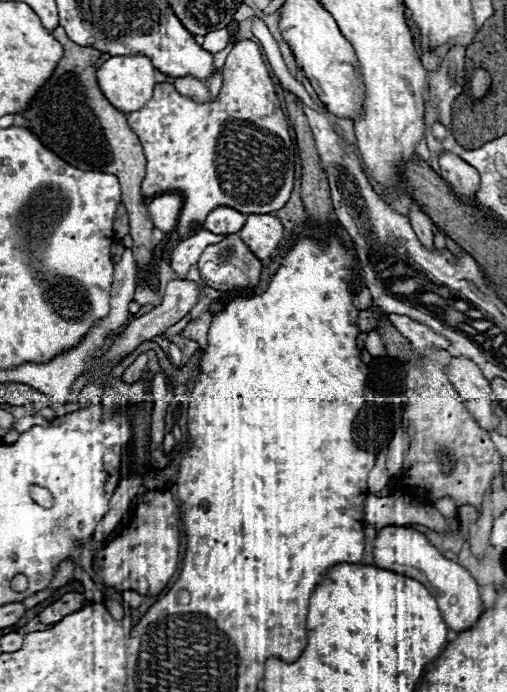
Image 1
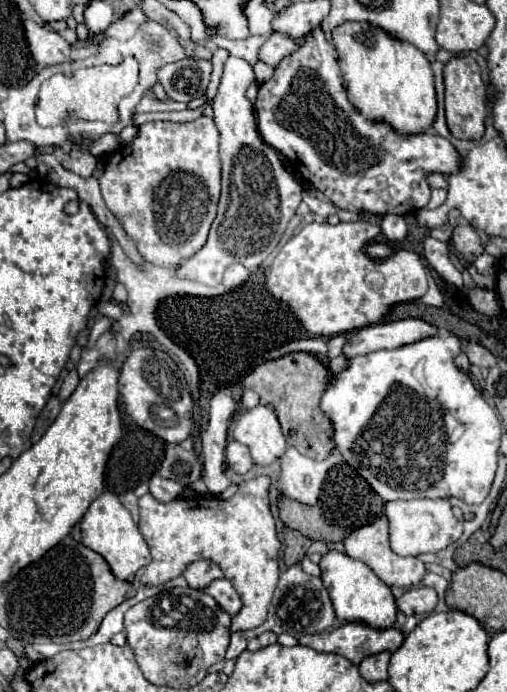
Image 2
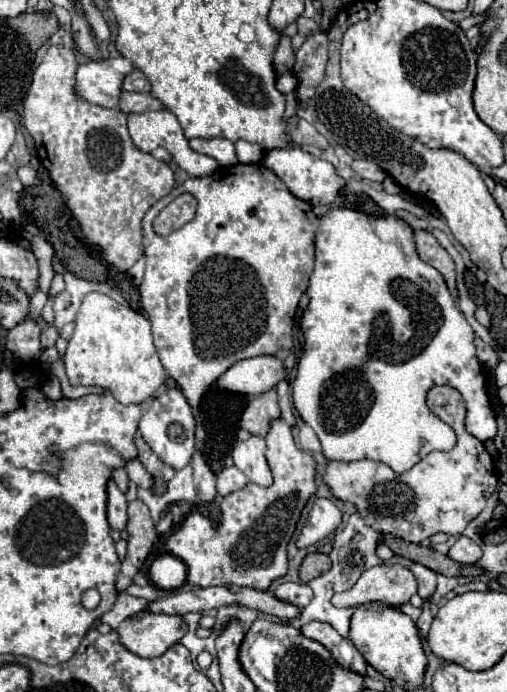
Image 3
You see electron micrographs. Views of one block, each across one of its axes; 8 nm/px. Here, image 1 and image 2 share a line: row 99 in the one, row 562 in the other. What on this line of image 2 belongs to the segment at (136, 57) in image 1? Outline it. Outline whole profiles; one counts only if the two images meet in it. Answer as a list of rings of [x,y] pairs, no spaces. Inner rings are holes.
[[[104,492],[100,498],[96,498],[90,504],[90,508],[86,510],[86,514],[82,518],[82,526],[80,528],[82,528],[82,542],[84,542],[84,546],[88,546],[90,550],[98,552],[108,562],[112,574],[118,580],[134,582],[136,572],[142,566],[148,566],[148,562],[152,560],[148,544],[144,542],[138,526],[134,524],[132,516],[130,516],[130,512],[110,492]]]

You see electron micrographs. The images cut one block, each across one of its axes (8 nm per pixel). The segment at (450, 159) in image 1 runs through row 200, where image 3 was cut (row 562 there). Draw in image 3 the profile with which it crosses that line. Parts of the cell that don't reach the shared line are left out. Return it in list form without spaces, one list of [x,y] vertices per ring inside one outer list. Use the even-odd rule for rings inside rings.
[[[460,536],[456,540],[456,544],[448,550],[448,556],[456,562],[462,562],[462,564],[476,564],[482,558],[482,550],[474,540]]]

